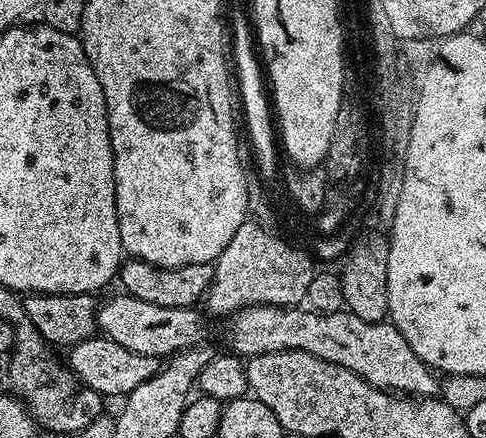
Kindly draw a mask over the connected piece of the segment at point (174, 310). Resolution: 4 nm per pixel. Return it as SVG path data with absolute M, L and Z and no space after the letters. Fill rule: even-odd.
M118 295L104 304L102 301L97 308L98 331L107 339L117 342L117 346L125 346L125 350L133 350L137 354L166 358L182 352L184 348L193 348L204 343L204 313L198 307L153 306L153 302L141 302L141 298Z

